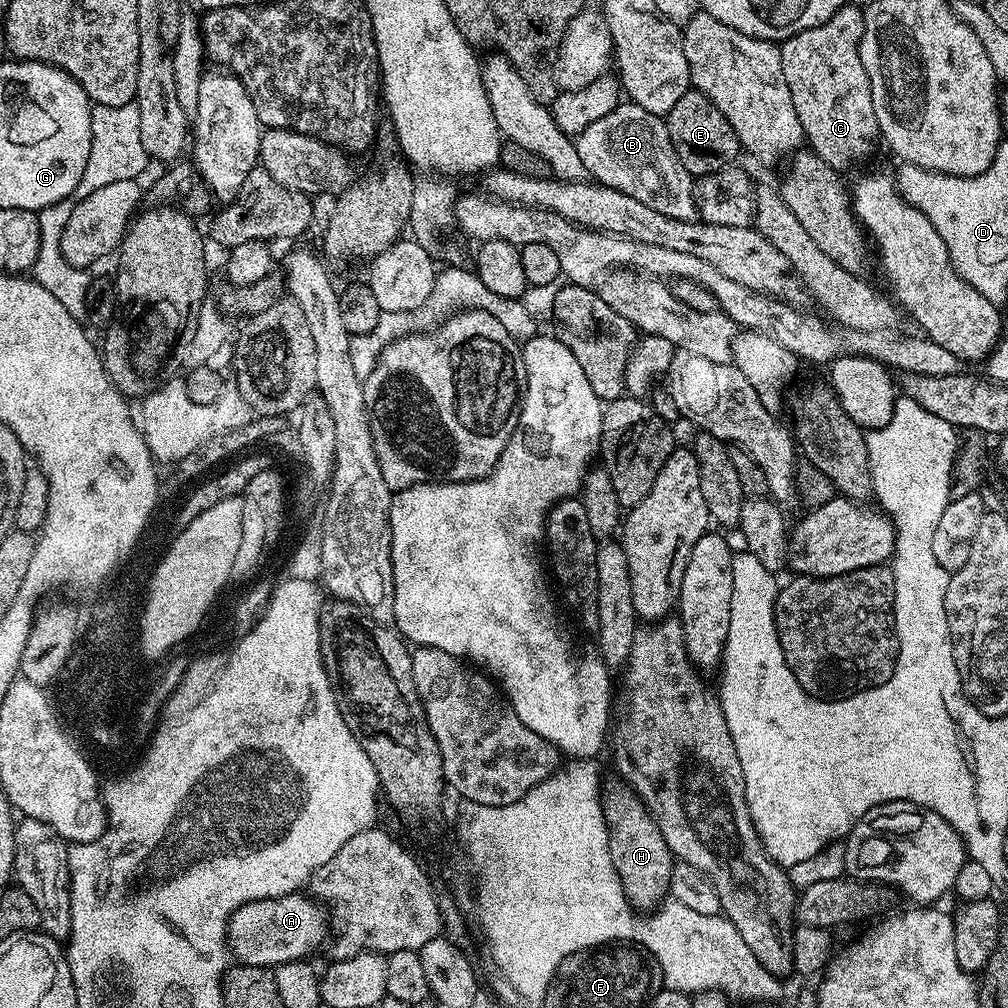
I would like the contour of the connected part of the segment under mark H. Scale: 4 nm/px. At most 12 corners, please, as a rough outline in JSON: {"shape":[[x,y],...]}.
{"shape":[[631,787],[603,793],[610,862],[629,904],[668,896],[674,857]]}

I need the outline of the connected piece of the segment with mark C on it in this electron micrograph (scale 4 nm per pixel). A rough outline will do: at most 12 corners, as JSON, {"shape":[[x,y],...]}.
{"shape":[[864,8],[779,45],[807,147],[845,170],[881,139]]}

